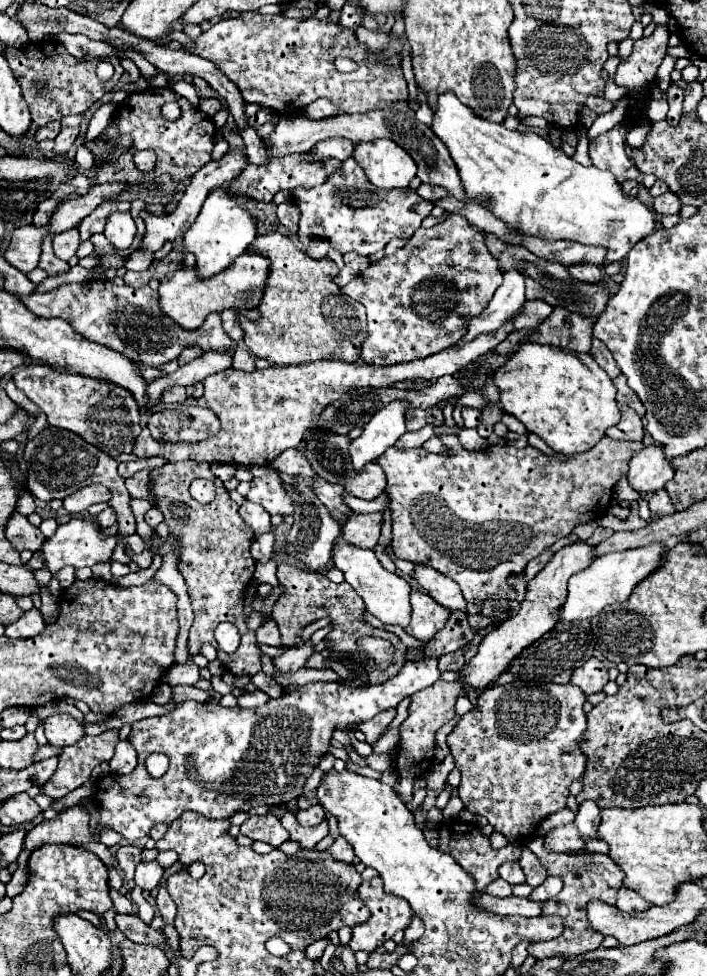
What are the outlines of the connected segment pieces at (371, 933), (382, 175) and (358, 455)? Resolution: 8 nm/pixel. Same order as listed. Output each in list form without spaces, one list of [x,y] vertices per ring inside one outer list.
[[[379,876],[373,878],[373,880],[367,880],[367,882],[363,882],[363,884],[359,886],[359,898],[361,898],[363,904],[371,910],[371,918],[369,918],[363,926],[355,926],[355,928],[353,928],[353,938],[351,938],[351,942],[349,942],[349,948],[351,948],[353,952],[357,952],[357,950],[373,952],[373,950],[375,950],[377,946],[381,946],[385,940],[393,938],[393,934],[395,934],[397,930],[405,930],[405,928],[411,924],[411,916],[413,916],[411,906],[409,906],[405,900],[387,894],[387,892],[383,890],[383,880],[381,880]]]
[[[389,138],[355,144],[353,158],[377,188],[407,188],[417,172],[413,158]]]
[[[391,402],[379,410],[363,428],[363,434],[349,446],[353,470],[361,472],[365,464],[375,462],[405,432],[405,402]]]

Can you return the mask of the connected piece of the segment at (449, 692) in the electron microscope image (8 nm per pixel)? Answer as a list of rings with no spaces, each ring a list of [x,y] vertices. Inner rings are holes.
[[[435,682],[435,686],[427,686],[427,690],[419,690],[419,694],[411,696],[409,718],[401,724],[399,734],[399,752],[397,752],[397,772],[401,780],[397,782],[397,794],[407,802],[413,798],[413,780],[423,776],[429,766],[433,764],[433,750],[435,750],[435,732],[455,718],[455,700],[461,694],[459,682]]]

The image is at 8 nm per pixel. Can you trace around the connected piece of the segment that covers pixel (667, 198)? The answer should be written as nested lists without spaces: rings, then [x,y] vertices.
[[[665,192],[653,200],[653,210],[659,214],[677,214],[679,208],[679,198],[675,198],[671,192]]]

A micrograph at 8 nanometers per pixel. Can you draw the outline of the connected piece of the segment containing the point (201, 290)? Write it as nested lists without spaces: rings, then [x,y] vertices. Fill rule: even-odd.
[[[245,252],[227,270],[211,276],[211,278],[199,278],[197,268],[181,268],[175,274],[169,274],[159,284],[159,306],[163,314],[173,318],[181,328],[195,330],[203,324],[205,316],[209,312],[223,312],[227,308],[239,308],[239,310],[253,310],[259,306],[265,290],[265,282],[271,270],[271,262],[257,254],[257,252]]]

